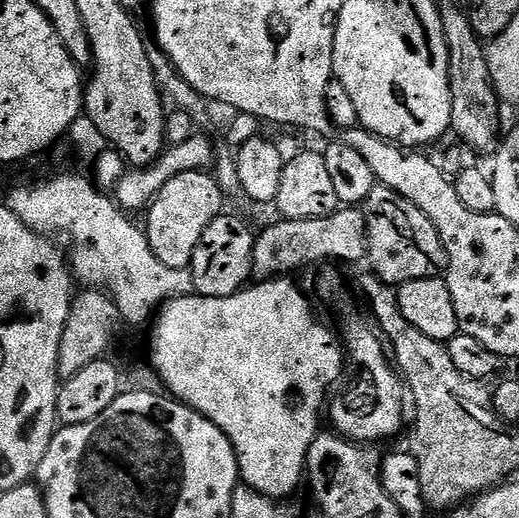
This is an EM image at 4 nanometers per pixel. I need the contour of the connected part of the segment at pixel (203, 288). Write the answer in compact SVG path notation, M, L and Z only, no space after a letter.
M229 213L217 215L212 225L204 229L188 268L194 278L194 291L204 297L232 297L243 290L252 279L255 238L255 232L250 232L244 220Z

